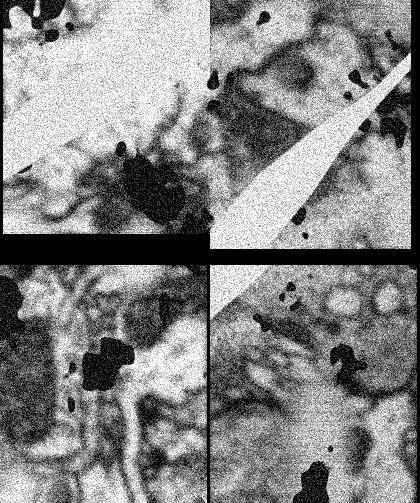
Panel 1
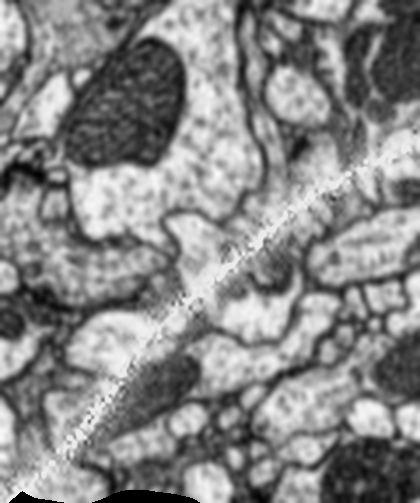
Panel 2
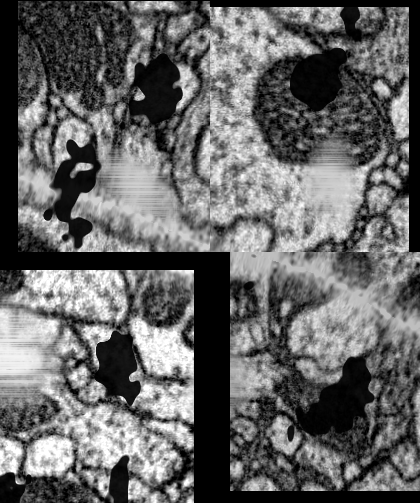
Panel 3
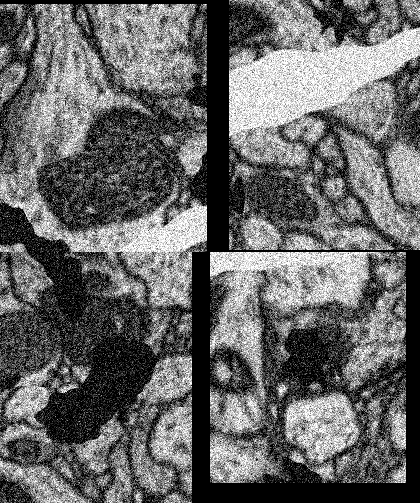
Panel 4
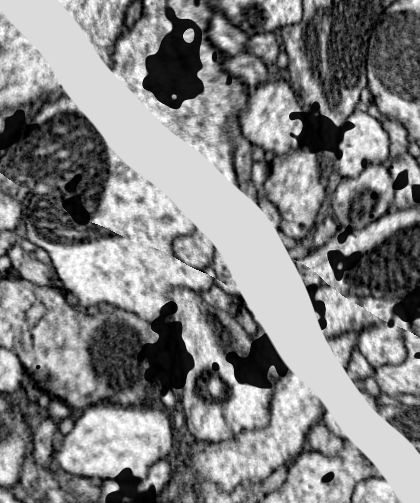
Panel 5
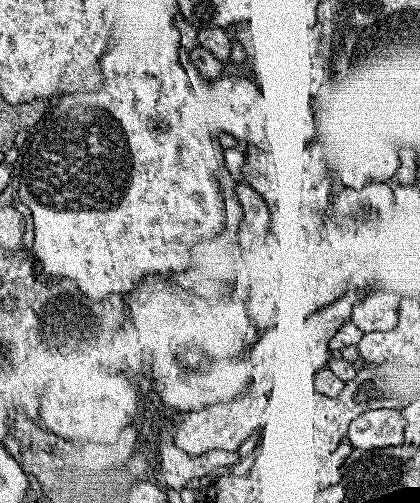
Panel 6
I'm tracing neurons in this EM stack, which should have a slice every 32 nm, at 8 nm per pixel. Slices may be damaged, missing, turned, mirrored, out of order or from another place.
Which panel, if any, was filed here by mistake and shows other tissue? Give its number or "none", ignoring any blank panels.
1

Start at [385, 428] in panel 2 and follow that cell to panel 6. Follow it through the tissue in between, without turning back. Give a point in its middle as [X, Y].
[380, 428]

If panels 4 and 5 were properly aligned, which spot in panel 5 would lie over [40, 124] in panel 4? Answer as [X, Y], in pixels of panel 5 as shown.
[193, 103]

